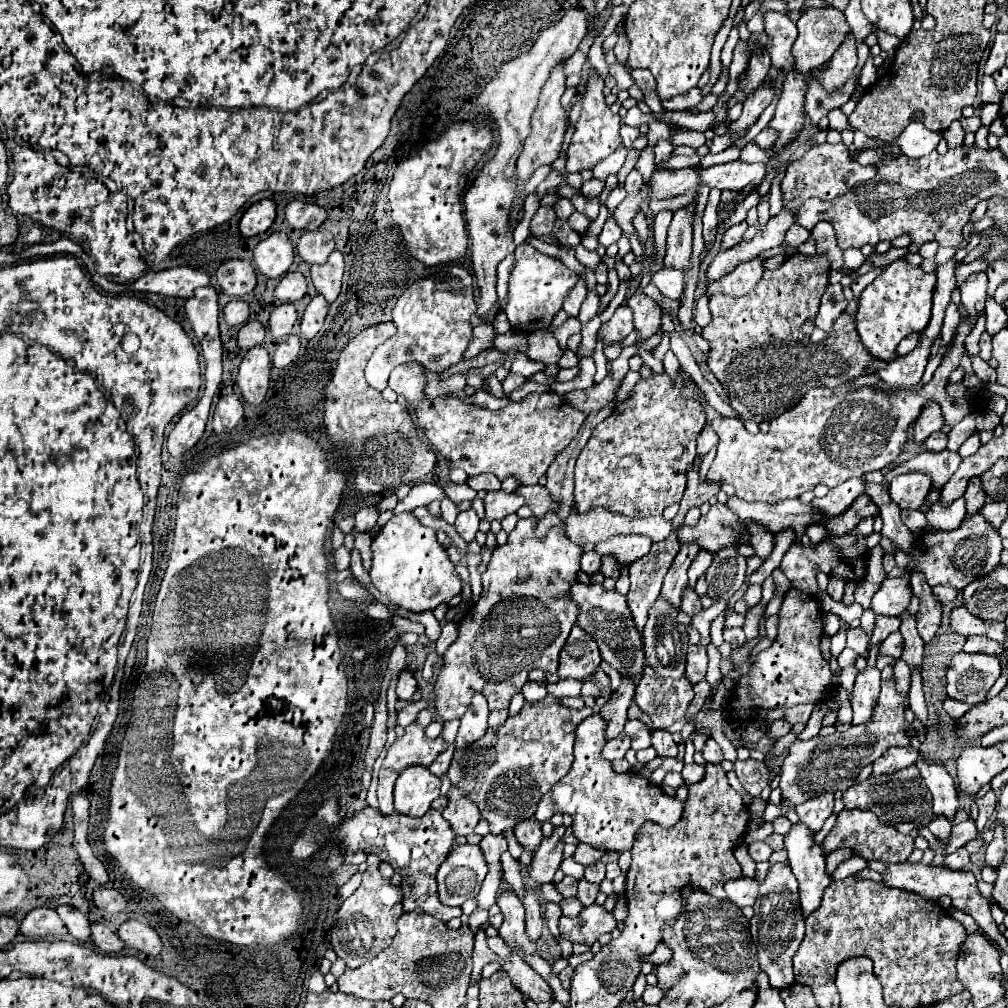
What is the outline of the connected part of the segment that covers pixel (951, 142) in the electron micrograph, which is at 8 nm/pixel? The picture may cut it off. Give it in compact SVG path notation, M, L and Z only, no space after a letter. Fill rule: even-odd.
M958 120L952 122L947 130L942 133L950 149L961 146L964 141L965 132Z

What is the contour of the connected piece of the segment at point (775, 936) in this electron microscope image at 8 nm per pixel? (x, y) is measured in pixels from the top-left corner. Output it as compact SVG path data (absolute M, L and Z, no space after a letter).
M777 862L769 868L765 880L759 886L757 902L753 904L755 914L751 918L751 938L757 946L757 958L761 970L769 976L773 988L785 988L795 982L791 958L797 952L803 936L805 936L805 918L799 906L797 880L791 868L783 862Z

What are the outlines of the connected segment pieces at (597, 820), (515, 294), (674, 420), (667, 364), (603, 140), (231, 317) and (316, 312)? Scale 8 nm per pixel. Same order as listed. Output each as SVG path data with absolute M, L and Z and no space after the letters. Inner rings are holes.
M591 714L587 716L575 730L575 740L577 740L577 756L575 762L569 770L569 774L565 778L561 778L537 804L537 812L535 818L539 822L550 820L554 813L570 814L573 819L572 830L574 836L587 836L587 844L595 846L605 851L622 852L630 850L633 846L633 838L637 828L647 822L653 820L657 824L661 824L663 828L671 828L677 824L677 820L683 814L683 802L679 802L677 798L667 796L659 786L651 784L647 778L635 774L635 772L625 772L619 774L613 770L613 764L609 760L605 760L601 756L601 748L605 746L605 720L599 714Z
M521 244L515 250L515 264L511 268L509 276L509 292L507 292L507 304L505 304L505 314L509 318L509 324L517 330L523 332L533 332L533 330L545 330L549 328L553 316L561 310L563 298L567 296L569 288L573 288L577 282L577 274L569 270L563 262L549 258L545 260L539 250L535 250L531 244Z
M653 374L649 380L639 380L629 398L617 404L613 414L605 418L591 434L589 442L575 464L575 494L573 504L577 512L605 508L629 518L645 518L661 514L667 506L681 500L685 490L685 470L695 458L695 442L705 426L705 416L697 400L681 398L681 378L671 382L669 376Z
M668 350L663 358L663 364L668 375L674 379L679 371L680 364L675 354Z
M599 74L589 76L587 92L583 98L583 110L581 110L581 116L577 120L577 126L575 126L575 132L573 132L569 150L567 150L567 172L591 170L597 162L601 162L603 158L613 154L623 144L623 140L619 136L621 118L619 118L619 114L613 114L609 110L609 106L605 104L604 87L604 80Z
M231 300L223 308L223 318L229 326L241 326L249 318L249 306L243 300Z
M315 296L309 304L307 304L307 308L305 308L305 312L303 312L303 318L301 318L301 334L303 334L303 338L307 338L307 340L311 340L319 330L321 330L321 326L323 326L323 320L325 320L325 316L327 316L327 302L325 302L325 298L323 296Z

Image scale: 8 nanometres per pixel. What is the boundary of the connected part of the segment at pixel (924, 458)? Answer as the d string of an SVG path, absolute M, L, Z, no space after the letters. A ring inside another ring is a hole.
M941 450L941 452L921 452L915 458L891 468L885 474L885 482L891 482L897 474L903 472L925 472L931 480L933 480L933 488L943 488L947 484L947 480L953 476L953 472L957 472L961 464L961 456L957 452L951 450Z

